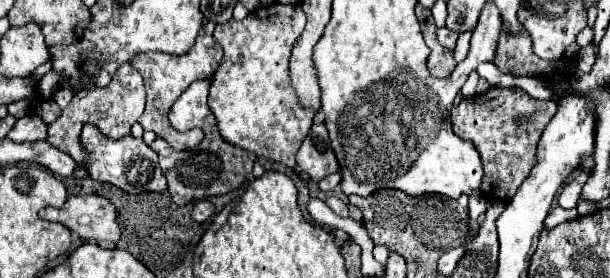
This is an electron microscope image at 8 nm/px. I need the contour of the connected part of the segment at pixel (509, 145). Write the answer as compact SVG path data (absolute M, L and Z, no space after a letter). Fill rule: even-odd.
M489 88L483 94L461 100L459 106L451 108L453 130L463 138L473 142L477 148L485 178L481 182L481 196L485 200L495 198L509 202L523 180L535 166L537 146L545 128L555 114L555 104L551 100L535 100L521 88Z

